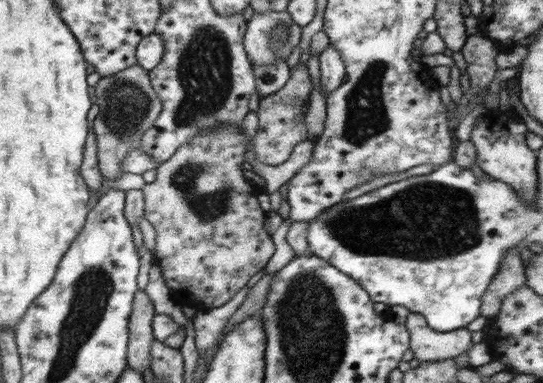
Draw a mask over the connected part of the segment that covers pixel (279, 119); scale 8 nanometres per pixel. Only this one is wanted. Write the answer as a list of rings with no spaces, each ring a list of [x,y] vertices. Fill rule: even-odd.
[[[298,62],[291,70],[289,80],[282,89],[259,99],[257,116],[259,125],[253,136],[253,154],[266,165],[280,165],[292,153],[295,145],[309,139],[306,129],[307,108],[310,107],[312,80],[306,64]]]

